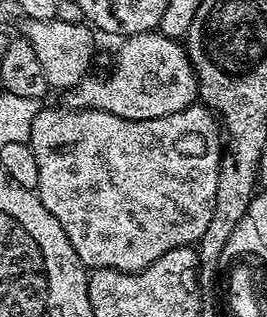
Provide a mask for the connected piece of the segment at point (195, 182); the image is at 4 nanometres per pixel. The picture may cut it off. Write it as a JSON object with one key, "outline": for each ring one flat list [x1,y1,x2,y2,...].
{"outline":[[197,102,191,108,184,108,169,116,150,116,147,118,129,118,115,116,109,112,100,112,97,108,73,110,68,108,50,108,44,106,34,118,30,127,28,143,34,150,34,158,38,162,38,193,42,206,62,222,62,230,66,230,66,238,70,238,70,246,74,246,74,254,83,262,85,269,113,268,119,272,140,272,150,266,162,254,175,248,187,248,195,245,206,234,206,226,210,226,210,214,214,210,214,194,218,190,218,170,222,151,222,124,215,112]]}

